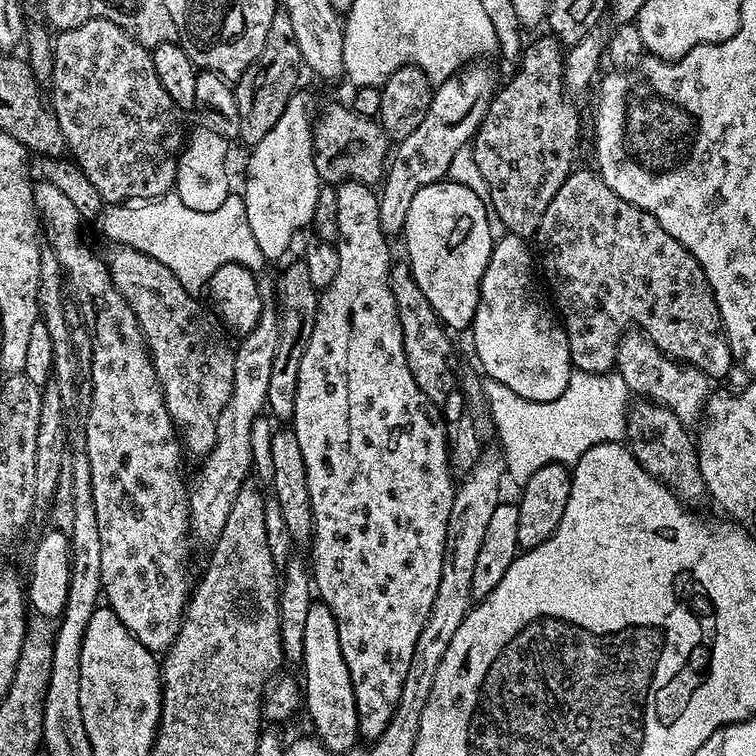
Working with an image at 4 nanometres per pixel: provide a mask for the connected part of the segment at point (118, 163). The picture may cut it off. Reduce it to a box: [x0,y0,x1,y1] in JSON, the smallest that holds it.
[52,20,182,205]

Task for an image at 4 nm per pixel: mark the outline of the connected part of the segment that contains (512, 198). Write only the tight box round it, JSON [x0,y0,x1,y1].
[474,34,580,238]

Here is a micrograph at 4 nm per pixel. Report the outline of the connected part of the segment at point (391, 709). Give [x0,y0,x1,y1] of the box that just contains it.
[294,179,454,742]

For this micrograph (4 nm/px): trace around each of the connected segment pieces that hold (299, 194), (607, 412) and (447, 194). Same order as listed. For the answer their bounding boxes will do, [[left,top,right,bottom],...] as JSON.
[[242,94,321,261],[483,370,630,486],[402,178,494,329]]

